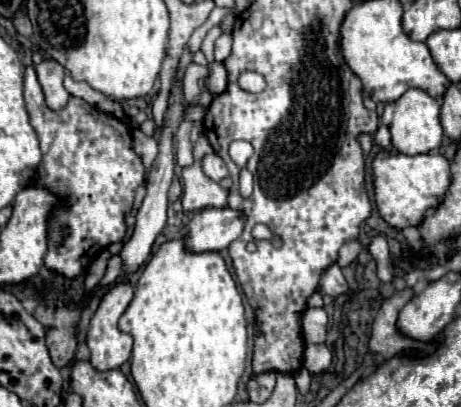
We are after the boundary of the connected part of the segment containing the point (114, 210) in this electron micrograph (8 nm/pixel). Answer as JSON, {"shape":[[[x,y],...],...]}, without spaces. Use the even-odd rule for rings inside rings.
{"shape":[[[26,66],[24,74],[24,100],[30,114],[32,128],[38,134],[40,150],[42,150],[42,162],[38,166],[36,178],[32,184],[44,186],[54,190],[56,194],[68,196],[68,204],[56,208],[50,216],[50,232],[48,232],[48,254],[44,258],[44,264],[60,272],[66,278],[76,278],[86,270],[90,260],[106,246],[122,242],[126,234],[126,214],[132,208],[134,192],[144,182],[144,164],[140,156],[132,150],[132,136],[130,128],[124,126],[120,120],[116,120],[110,114],[104,114],[102,110],[90,106],[86,100],[70,96],[68,104],[60,110],[50,110],[44,102],[42,88],[36,80],[34,66]]]}

